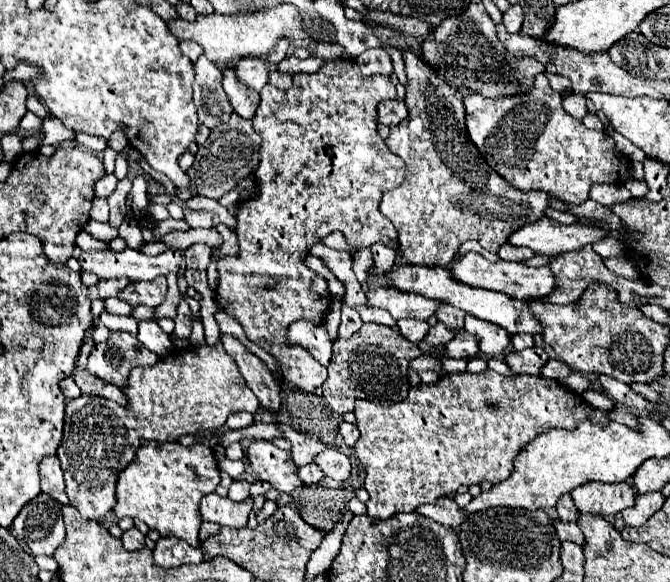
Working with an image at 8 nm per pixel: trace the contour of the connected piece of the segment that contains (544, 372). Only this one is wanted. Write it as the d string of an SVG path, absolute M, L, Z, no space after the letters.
M549 359L543 367L541 367L541 377L545 379L563 379L567 377L571 371L569 367L565 367L565 363L557 361L557 359Z

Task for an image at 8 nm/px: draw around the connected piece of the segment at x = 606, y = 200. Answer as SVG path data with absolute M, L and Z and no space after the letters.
M595 183L589 193L589 199L597 201L601 205L609 205L609 207L619 201L631 199L631 197L633 195L621 183Z

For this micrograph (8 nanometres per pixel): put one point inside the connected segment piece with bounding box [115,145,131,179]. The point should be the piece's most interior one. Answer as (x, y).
(121, 170)

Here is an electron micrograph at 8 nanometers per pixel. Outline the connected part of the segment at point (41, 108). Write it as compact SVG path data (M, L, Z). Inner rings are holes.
M29 95L29 99L27 99L27 109L33 111L35 115L39 115L41 119L45 119L45 117L49 115L47 107L45 107L45 105L39 101L39 97L35 97L35 95Z

